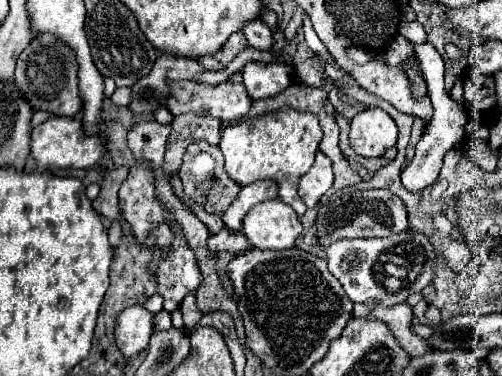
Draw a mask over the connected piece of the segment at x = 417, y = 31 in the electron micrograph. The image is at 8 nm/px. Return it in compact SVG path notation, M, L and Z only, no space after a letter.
M403 20L401 24L399 24L399 34L403 34L407 40L411 40L411 42L415 42L415 44L423 44L423 42L427 42L427 34L425 34L425 30L423 30L423 26L419 24L419 22L407 22L407 20Z

